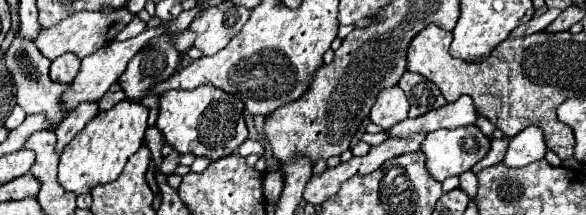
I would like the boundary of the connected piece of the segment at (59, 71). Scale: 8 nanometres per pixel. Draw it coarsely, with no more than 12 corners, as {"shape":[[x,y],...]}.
{"shape":[[74,54],[58,56],[50,66],[54,82],[70,84],[80,68]]}

